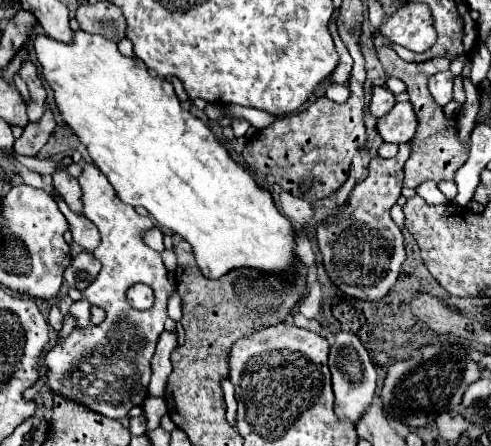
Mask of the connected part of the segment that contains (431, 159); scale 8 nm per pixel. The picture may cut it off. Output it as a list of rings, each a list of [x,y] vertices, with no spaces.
[[[378,45],[376,53],[378,53],[378,59],[384,65],[386,73],[390,77],[398,77],[400,81],[406,83],[406,91],[408,91],[410,101],[416,107],[416,113],[420,119],[420,131],[416,131],[416,139],[412,139],[412,155],[404,167],[404,187],[416,187],[428,179],[432,179],[432,181],[452,179],[454,173],[458,171],[458,167],[464,165],[464,161],[468,159],[468,149],[460,147],[460,143],[456,139],[456,123],[452,123],[444,117],[442,107],[432,99],[432,95],[428,91],[428,79],[438,71],[448,71],[450,61],[440,61],[440,57],[434,57],[424,63],[408,63],[384,45]]]

